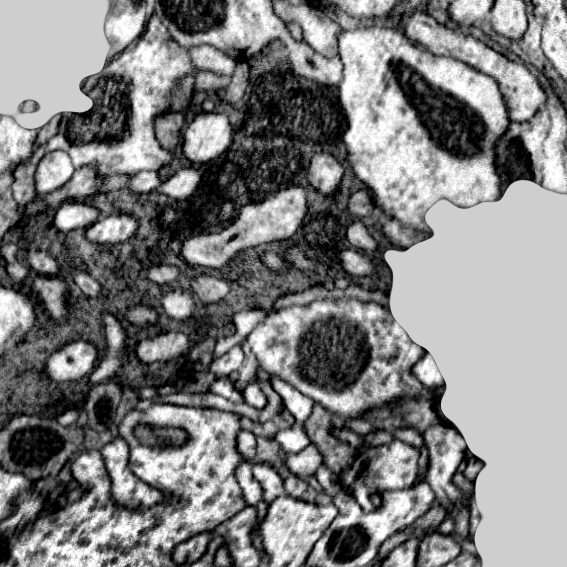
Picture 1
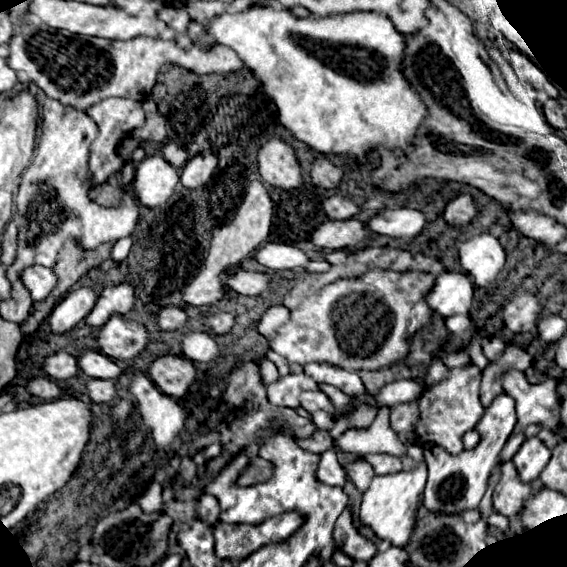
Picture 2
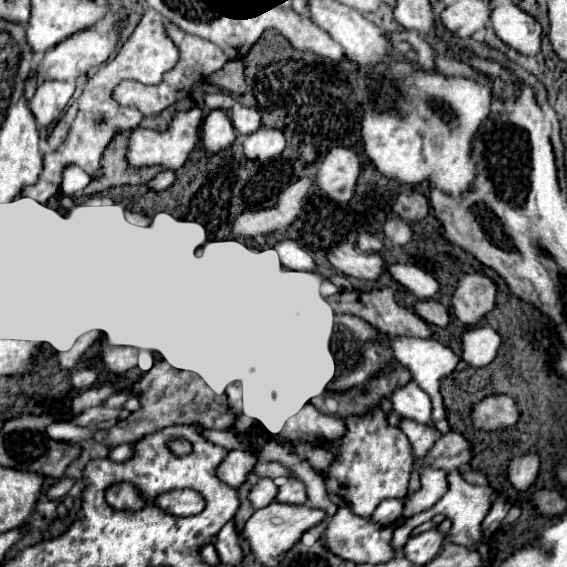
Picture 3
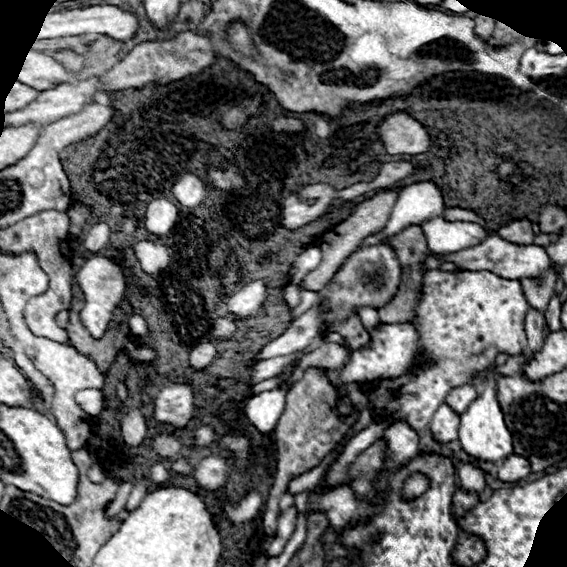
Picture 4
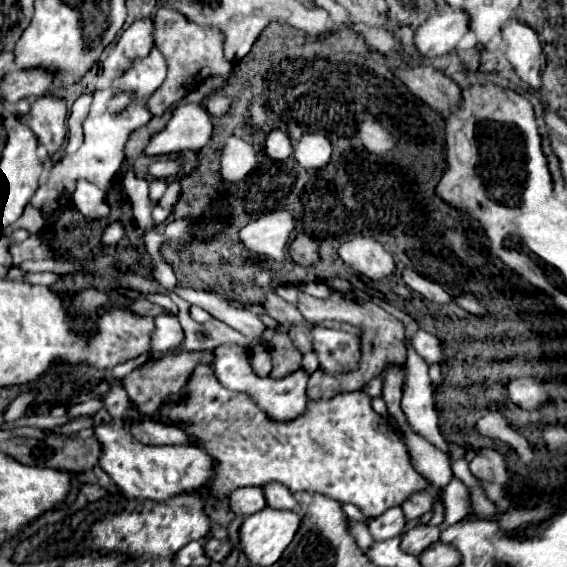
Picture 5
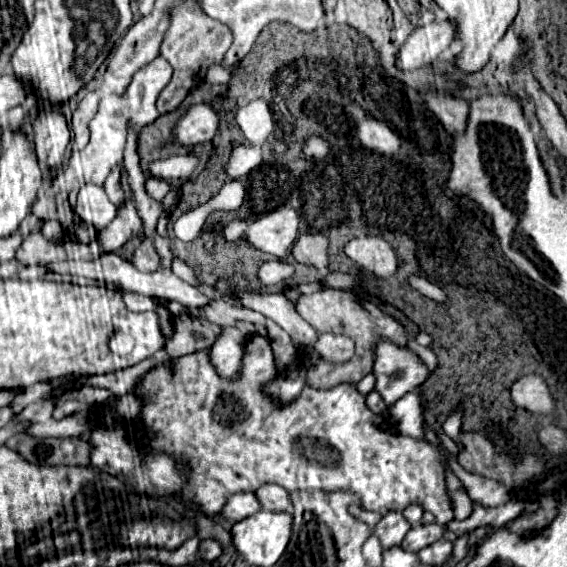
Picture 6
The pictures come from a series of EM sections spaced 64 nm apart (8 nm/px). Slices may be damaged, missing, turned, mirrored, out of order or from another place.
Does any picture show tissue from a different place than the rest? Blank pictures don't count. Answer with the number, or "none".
none

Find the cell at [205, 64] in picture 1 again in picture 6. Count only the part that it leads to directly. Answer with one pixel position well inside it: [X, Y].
[193, 40]

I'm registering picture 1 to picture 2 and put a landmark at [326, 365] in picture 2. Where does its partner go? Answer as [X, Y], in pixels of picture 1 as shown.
[286, 375]

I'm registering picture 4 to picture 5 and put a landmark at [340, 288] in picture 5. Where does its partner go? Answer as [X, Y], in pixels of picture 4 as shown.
[318, 239]

